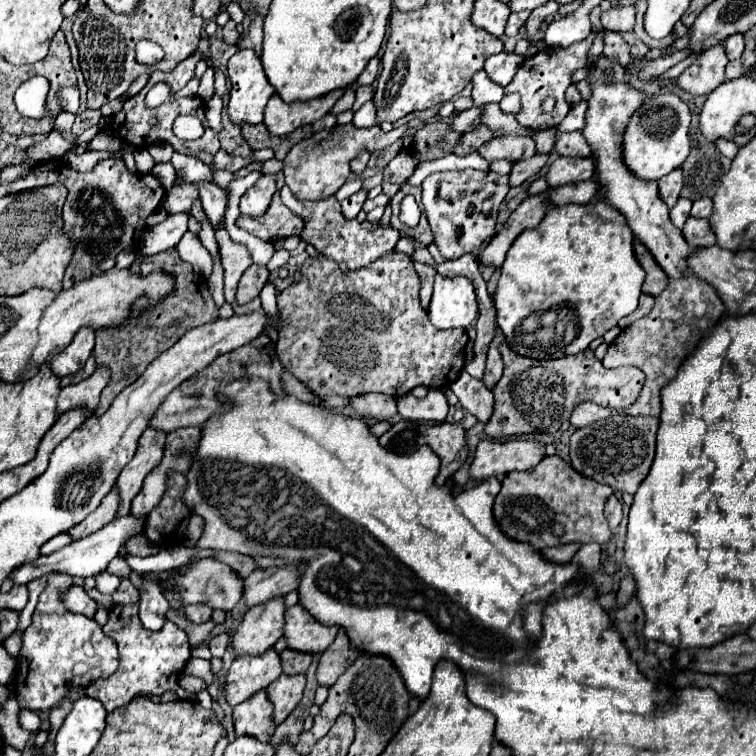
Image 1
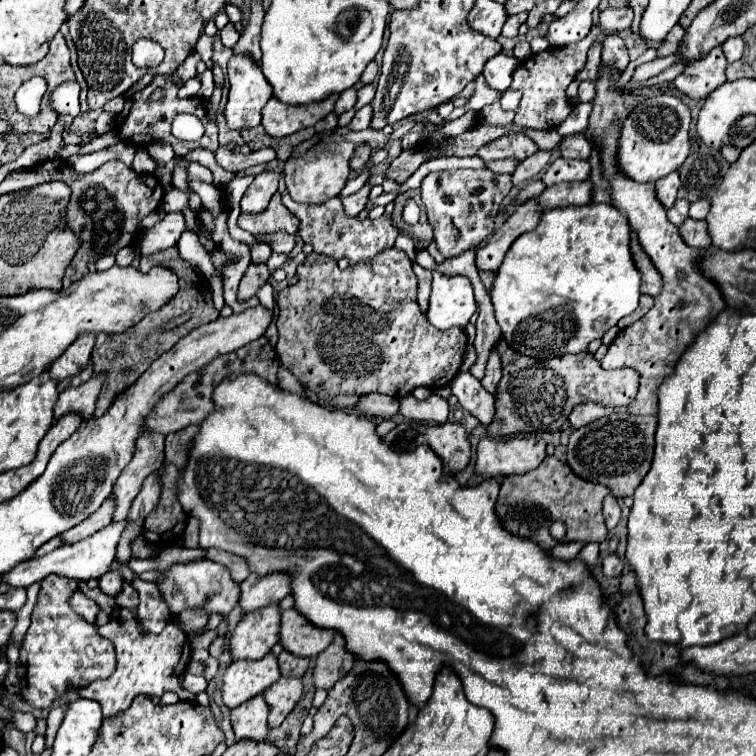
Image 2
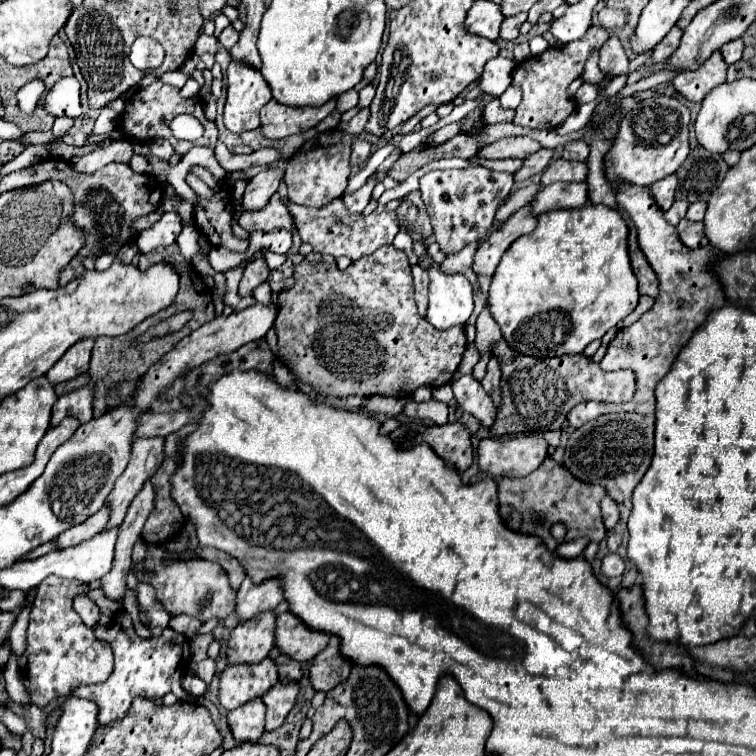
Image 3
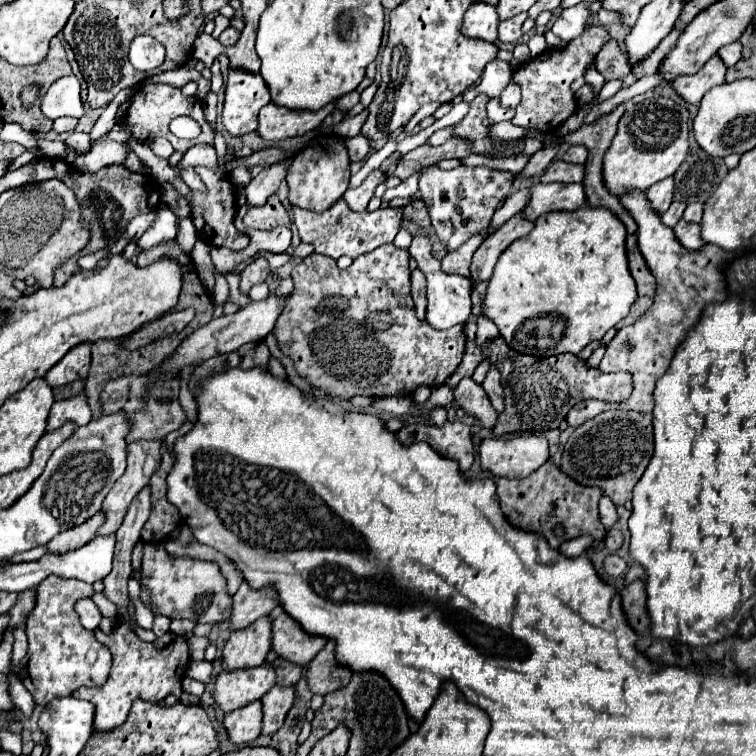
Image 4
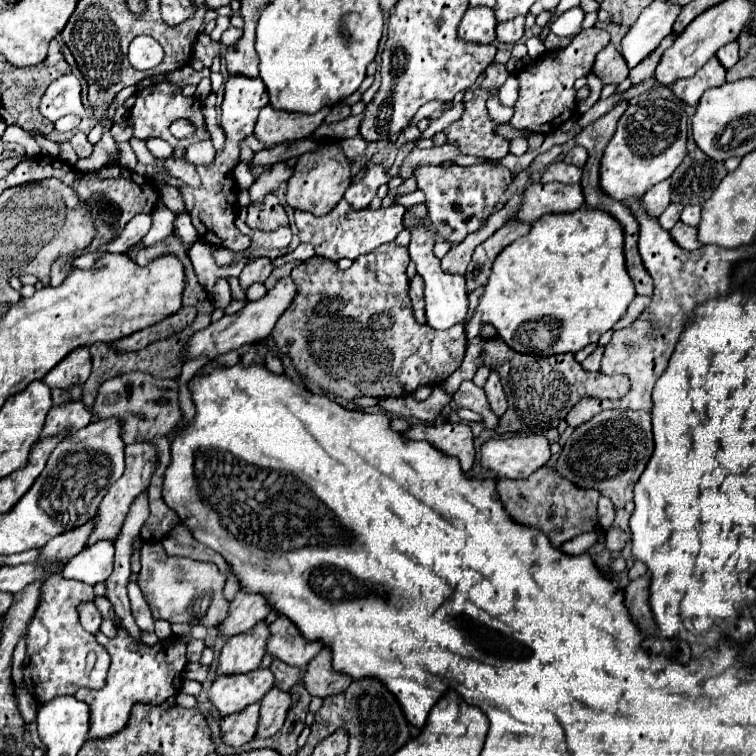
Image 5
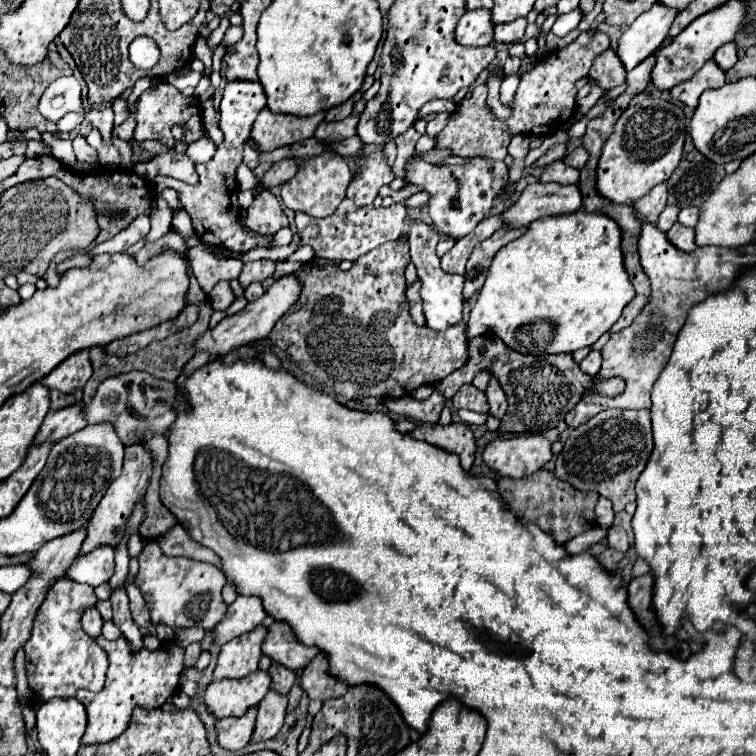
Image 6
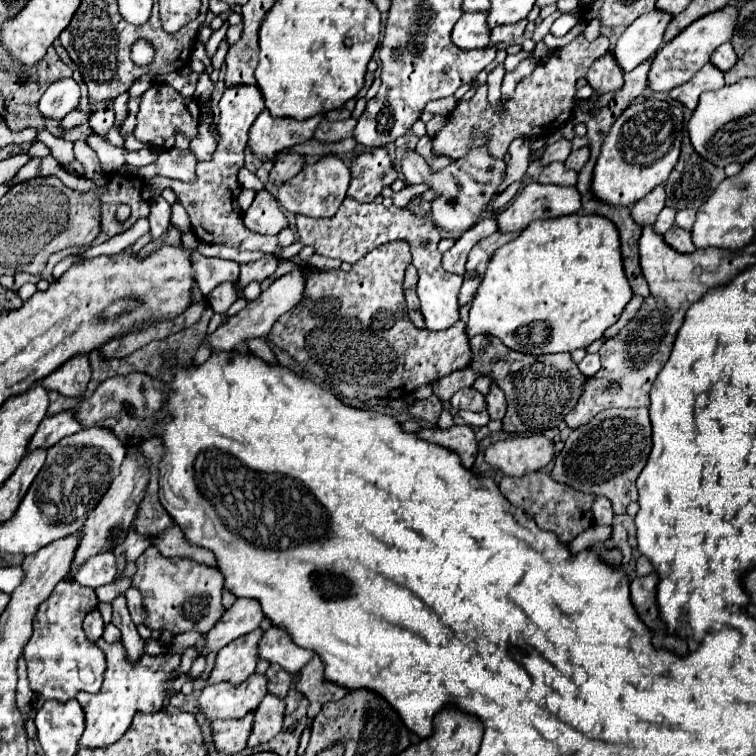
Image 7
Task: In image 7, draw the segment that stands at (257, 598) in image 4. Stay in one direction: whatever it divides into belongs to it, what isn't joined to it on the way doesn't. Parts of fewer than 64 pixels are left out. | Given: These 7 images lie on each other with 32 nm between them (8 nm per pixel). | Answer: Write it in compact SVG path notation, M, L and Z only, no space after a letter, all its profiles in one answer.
M236 600L230 610L224 612L224 616L216 622L216 626L204 636L204 646L198 652L198 656L208 656L212 652L218 652L232 640L250 634L256 630L262 622L260 616L260 606L256 600Z

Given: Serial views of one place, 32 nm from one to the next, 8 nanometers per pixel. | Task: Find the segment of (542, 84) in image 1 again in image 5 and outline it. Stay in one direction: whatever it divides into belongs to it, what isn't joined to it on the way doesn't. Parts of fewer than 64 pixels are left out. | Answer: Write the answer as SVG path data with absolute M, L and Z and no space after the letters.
M594 26L594 28L582 30L566 48L550 50L548 56L542 56L534 64L526 66L518 74L518 80L520 80L518 102L514 104L514 116L510 118L508 124L516 130L526 130L526 132L544 134L544 136L558 130L576 112L574 82L582 76L588 76L596 54L608 44L610 44L608 32Z

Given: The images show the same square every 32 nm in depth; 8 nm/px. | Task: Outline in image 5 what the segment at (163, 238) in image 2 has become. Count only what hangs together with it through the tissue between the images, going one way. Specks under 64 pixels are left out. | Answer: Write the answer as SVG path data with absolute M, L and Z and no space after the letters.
M158 200L156 208L152 210L152 228L150 228L150 232L142 238L142 242L154 244L154 242L170 236L170 234L174 232L174 218L176 218L176 214L174 214L172 210L168 210L162 200Z

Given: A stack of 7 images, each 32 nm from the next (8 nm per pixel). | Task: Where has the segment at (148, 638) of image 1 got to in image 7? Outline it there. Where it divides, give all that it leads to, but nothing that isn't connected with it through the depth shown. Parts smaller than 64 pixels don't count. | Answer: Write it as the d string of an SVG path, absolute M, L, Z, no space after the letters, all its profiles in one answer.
M102 638L96 642L96 646L104 652L106 656L106 672L104 672L104 682L98 694L84 694L80 692L76 700L80 702L84 714L86 714L86 728L84 734L78 740L78 748L104 748L114 742L118 742L124 732L130 728L132 718L136 712L158 712L162 710L162 704L166 700L166 690L172 680L170 672L178 668L180 656L176 654L164 654L164 656L148 656L144 654L140 664L130 664L124 660L124 648L120 642L108 644Z

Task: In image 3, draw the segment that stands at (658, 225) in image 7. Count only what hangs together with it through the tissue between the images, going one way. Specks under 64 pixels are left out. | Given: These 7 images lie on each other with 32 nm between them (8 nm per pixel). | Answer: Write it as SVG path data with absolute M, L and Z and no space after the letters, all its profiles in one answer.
M678 200L678 202L674 202L672 206L670 206L670 210L668 212L664 212L664 220L668 222L668 224L672 224L672 226L676 226L682 218L684 218L684 212L686 212L686 208L688 208L688 202L684 202L684 200Z

